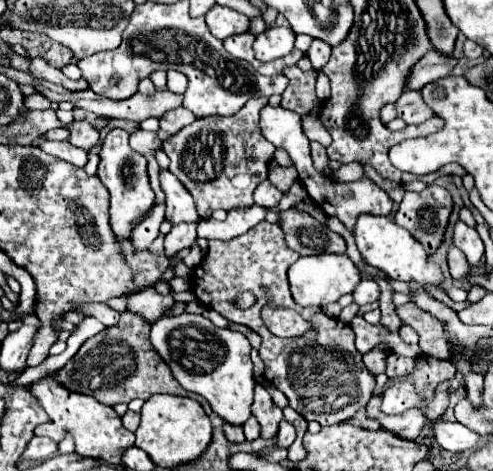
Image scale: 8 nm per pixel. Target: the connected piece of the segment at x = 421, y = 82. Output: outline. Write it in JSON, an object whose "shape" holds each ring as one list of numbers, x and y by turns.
{"shape":[[430,50,412,66,406,80,406,90,422,90,426,84,450,76,456,64,456,58,444,58,444,54,436,54,436,50]]}

